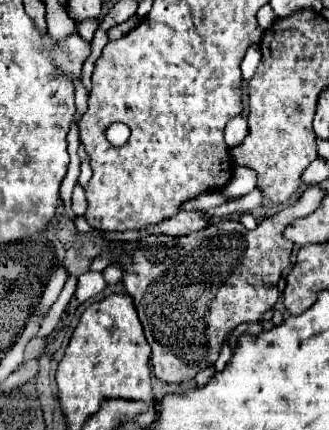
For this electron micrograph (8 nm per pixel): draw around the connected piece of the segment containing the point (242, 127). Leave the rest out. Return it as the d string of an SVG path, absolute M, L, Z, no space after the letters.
M237 116L225 126L225 144L229 148L233 148L233 146L243 144L241 140L245 140L245 138L247 138L247 118Z

